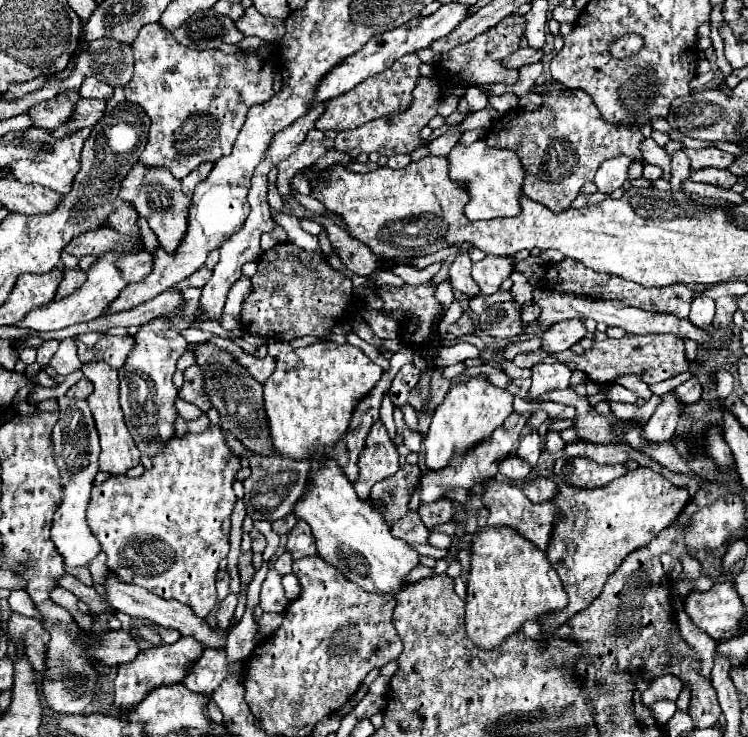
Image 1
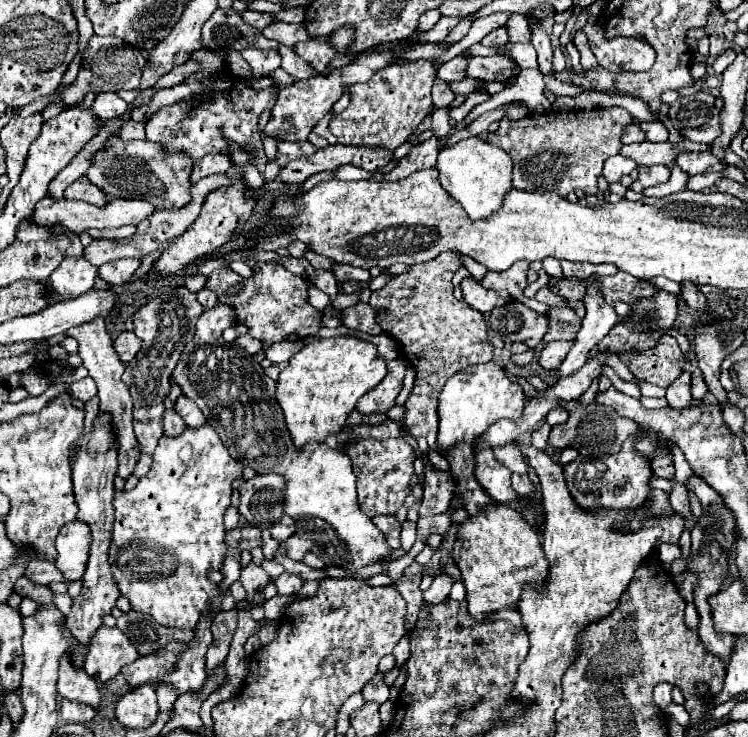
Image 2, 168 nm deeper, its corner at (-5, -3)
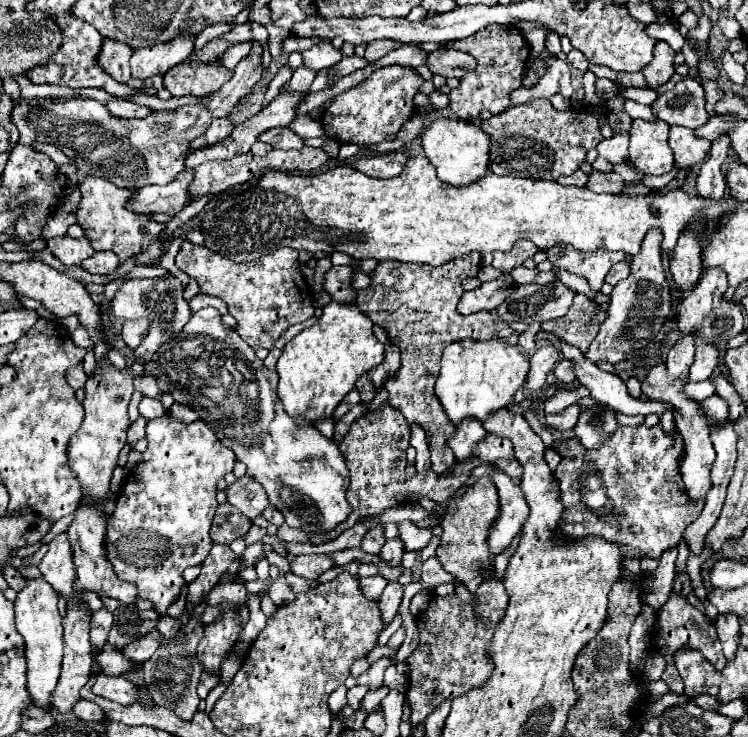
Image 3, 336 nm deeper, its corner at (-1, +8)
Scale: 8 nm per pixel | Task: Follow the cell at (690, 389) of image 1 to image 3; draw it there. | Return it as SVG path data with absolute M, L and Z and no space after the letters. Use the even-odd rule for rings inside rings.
M696 345L696 357L694 357L694 365L690 369L690 381L704 381L710 379L712 371L716 369L718 363L718 347L716 345Z

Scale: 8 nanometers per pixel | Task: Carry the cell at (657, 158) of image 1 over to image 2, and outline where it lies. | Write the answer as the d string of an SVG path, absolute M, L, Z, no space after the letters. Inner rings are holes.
M628 124L628 128L624 128L622 132L622 144L632 144L632 142L642 142L644 132L638 128L638 124Z

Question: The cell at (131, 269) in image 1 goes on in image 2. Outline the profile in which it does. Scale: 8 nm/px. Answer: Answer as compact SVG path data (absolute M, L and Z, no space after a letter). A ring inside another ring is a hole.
M132 258L112 260L98 268L98 278L102 278L110 286L122 286L130 280L130 276L138 270L138 266L140 266L140 260L132 260Z

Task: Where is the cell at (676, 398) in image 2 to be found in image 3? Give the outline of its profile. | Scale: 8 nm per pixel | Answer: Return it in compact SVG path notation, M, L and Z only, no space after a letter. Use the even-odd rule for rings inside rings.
M684 335L674 347L670 347L666 357L666 369L670 379L680 379L686 375L694 363L694 337Z

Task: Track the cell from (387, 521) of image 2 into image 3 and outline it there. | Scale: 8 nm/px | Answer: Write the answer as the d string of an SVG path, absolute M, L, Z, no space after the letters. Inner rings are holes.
M378 523L376 527L372 527L366 535L364 535L361 549L366 553L378 553L386 543L386 537L384 537L384 525Z

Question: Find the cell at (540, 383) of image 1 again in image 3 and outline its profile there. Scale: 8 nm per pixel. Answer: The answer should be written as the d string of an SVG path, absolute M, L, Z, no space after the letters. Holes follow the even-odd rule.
M560 245L552 247L546 255L552 261L552 265L582 275L590 283L592 291L600 291L610 267L614 263L626 259L624 253L612 253L612 251L582 253L578 249L568 249L568 247L560 247Z

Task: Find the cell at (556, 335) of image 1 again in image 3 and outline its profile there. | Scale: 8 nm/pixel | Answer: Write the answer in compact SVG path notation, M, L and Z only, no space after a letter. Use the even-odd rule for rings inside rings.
M544 345L540 347L532 357L530 357L530 373L526 387L530 391L540 391L546 385L546 375L554 365L560 361L560 355L554 345Z

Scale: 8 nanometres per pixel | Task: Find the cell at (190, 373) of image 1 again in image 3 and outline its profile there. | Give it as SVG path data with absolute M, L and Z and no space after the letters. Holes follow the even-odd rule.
M174 403L170 407L170 417L174 417L176 421L182 421L182 423L192 423L192 421L198 419L198 415L190 407L180 405L180 403Z

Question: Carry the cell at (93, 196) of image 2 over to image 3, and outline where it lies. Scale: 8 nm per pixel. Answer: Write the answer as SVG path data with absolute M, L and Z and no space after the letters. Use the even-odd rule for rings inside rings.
M86 177L78 183L82 193L76 219L78 225L86 231L94 251L114 251L120 257L120 263L132 255L138 257L138 265L152 265L160 259L160 241L158 235L164 229L162 223L152 221L148 215L124 211L124 203L130 197L130 189L120 189L100 177Z

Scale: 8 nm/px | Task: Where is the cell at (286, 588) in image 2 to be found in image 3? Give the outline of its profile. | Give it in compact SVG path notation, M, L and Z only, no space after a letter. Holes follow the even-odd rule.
M298 555L290 563L290 571L304 579L318 579L330 567L334 567L334 561L328 555Z

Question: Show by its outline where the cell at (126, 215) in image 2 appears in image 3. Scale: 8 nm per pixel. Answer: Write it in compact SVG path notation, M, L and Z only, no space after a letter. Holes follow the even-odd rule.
M184 171L176 181L160 187L160 185L146 185L142 189L136 189L126 205L128 211L134 213L166 213L174 215L188 203L188 177L192 173Z

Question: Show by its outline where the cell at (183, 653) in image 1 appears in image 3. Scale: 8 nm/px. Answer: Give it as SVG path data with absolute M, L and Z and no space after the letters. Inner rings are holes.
M154 629L152 633L140 637L140 641L132 641L132 643L124 645L120 651L122 651L122 655L128 657L130 661L134 661L134 663L144 663L144 661L148 661L148 659L154 655L154 651L158 649L158 645L160 645L162 641L164 641L162 633Z

